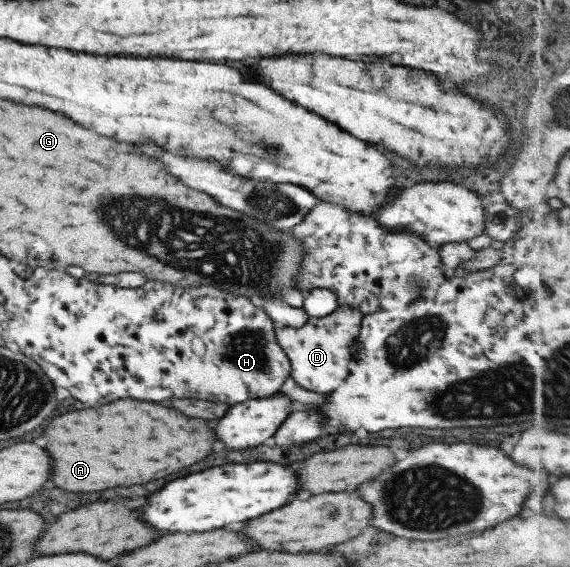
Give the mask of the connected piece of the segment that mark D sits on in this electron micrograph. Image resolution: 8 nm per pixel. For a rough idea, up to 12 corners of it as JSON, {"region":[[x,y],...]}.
{"region":[[352,305],[274,326],[289,376],[326,394],[344,382],[362,317]]}

